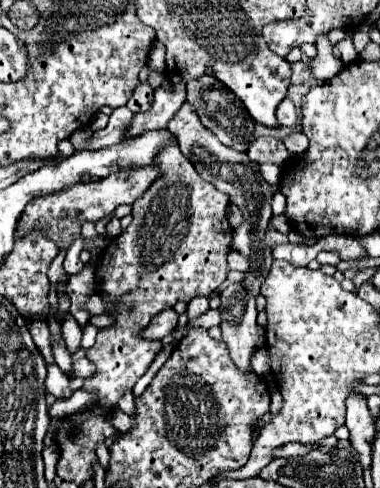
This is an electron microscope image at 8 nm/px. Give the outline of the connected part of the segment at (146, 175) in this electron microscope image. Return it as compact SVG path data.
M148 165L142 169L130 169L126 173L110 173L108 177L100 181L90 183L78 183L74 189L66 189L66 193L56 193L50 197L38 197L30 201L20 217L18 233L26 233L30 225L46 225L50 229L50 237L58 241L58 247L70 247L70 243L80 235L80 225L84 221L96 223L106 213L112 213L122 203L134 203L144 195L144 191L162 175L160 167Z

